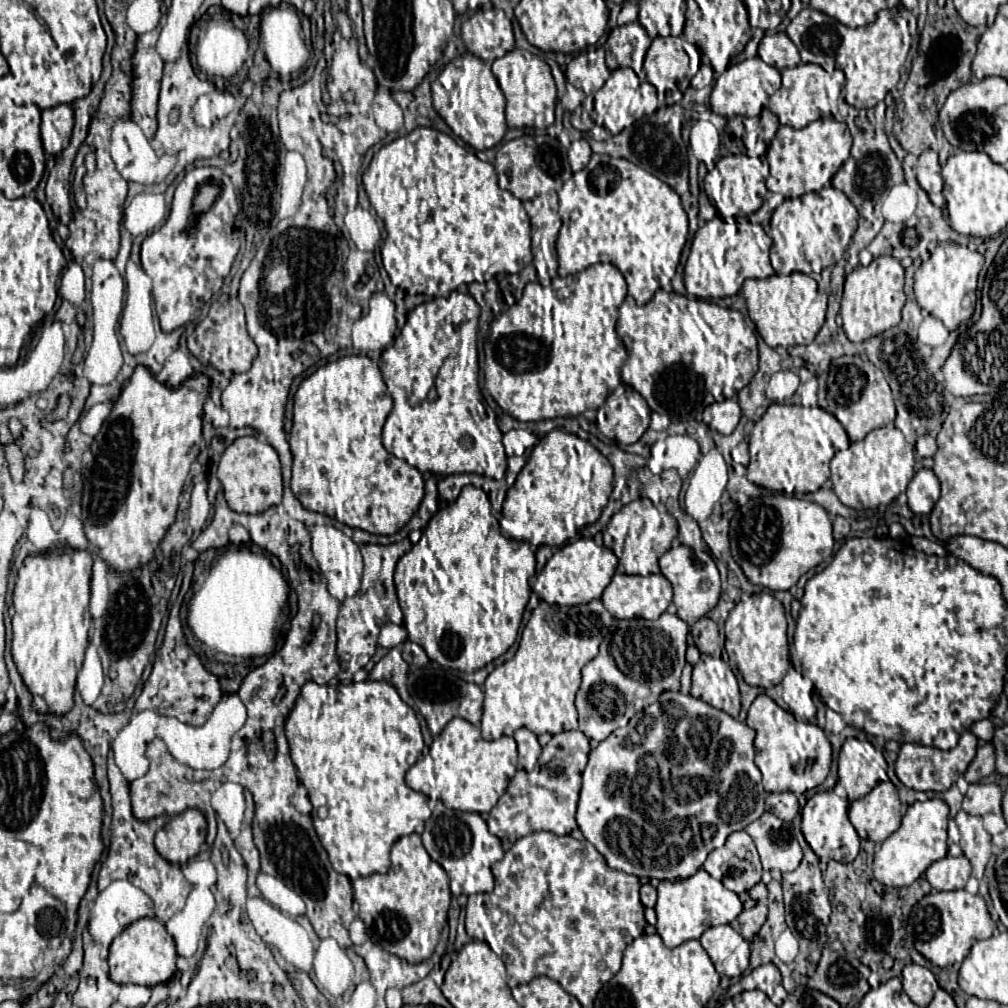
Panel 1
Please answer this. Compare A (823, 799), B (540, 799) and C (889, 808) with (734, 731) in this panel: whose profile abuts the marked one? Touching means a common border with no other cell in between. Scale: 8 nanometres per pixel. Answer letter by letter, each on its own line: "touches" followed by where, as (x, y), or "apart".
A: apart
B: touches (580, 789)
C: apart

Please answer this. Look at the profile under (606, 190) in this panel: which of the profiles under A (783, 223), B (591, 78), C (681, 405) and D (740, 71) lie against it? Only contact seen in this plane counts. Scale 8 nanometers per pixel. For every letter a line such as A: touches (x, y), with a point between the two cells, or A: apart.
A: apart
B: apart
C: touches (651, 298)
D: apart

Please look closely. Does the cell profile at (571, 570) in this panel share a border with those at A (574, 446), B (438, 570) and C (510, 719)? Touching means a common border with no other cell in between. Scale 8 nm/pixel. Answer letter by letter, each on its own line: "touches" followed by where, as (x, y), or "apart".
A: touches (568, 542)
B: touches (531, 582)
C: touches (569, 606)

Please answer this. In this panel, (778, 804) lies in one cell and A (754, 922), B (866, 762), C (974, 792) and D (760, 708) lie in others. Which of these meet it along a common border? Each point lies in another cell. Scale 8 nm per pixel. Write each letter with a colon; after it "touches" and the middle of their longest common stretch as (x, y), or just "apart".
A: apart
B: apart
C: apart
D: touches (783, 791)

